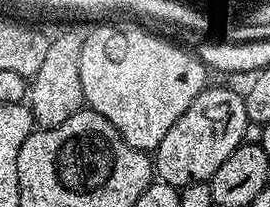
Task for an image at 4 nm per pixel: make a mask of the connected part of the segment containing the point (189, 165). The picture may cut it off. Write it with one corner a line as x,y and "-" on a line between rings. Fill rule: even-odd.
208,87
199,93
197,99
189,103
185,115
181,115
181,119
177,119
173,127
169,127
165,139
161,139
161,143
153,151
153,169
158,180
164,181
166,185
173,185
178,190
193,183
210,182
217,167
221,167
221,163
225,163
225,159
229,159
229,155
233,155
233,151
237,151
237,147
243,144
248,122
243,98
242,92
234,93
231,89
214,89
214,87

